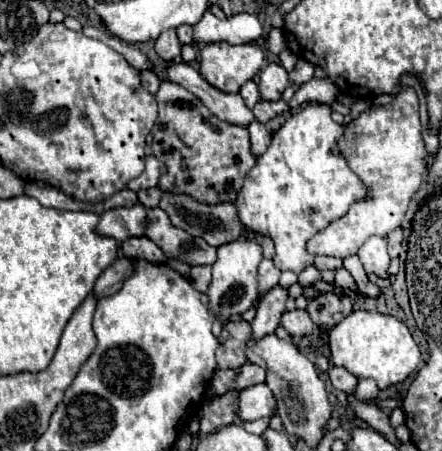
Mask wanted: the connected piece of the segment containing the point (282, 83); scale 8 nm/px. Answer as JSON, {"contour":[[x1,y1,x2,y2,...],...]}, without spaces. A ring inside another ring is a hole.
{"contour":[[267,64,259,74,259,92,263,100,279,100,289,84,287,70,281,64]]}

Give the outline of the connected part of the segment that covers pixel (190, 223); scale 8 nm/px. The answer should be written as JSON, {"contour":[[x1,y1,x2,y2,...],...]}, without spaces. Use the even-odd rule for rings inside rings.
{"contour":[[165,192,161,202,159,202,159,208,163,208,171,222,183,230,187,230,191,236,201,236,207,240,207,244,211,246,221,246,225,242,231,242,231,240,237,240,241,234,249,234,251,238,255,238,261,246,263,246,263,254,265,258,273,258,275,250,273,250,273,242,265,236,257,236,255,232,249,232,237,218,237,210,235,210,235,204,215,204,215,206,207,206,207,204,201,204,197,200,193,200,191,196,185,196,185,194,169,194]]}

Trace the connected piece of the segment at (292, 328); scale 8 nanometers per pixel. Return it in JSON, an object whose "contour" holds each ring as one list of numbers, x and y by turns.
{"contour":[[291,310,281,316,281,326,293,336,293,338,305,338,315,332,313,320,307,316,307,310]]}

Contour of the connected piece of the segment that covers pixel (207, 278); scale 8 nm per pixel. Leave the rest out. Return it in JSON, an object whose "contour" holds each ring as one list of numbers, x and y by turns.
{"contour":[[193,266,189,278,201,294,207,294,207,288,211,284,211,266]]}

